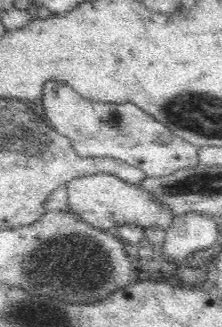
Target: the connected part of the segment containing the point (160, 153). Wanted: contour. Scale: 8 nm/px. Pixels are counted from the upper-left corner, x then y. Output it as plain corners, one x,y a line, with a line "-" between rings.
49,80
43,84
41,103
47,121
57,133
70,139
84,158
111,157
141,168
147,177
164,177
199,164
198,147
175,135
165,124
133,103
99,103
85,99
67,83

